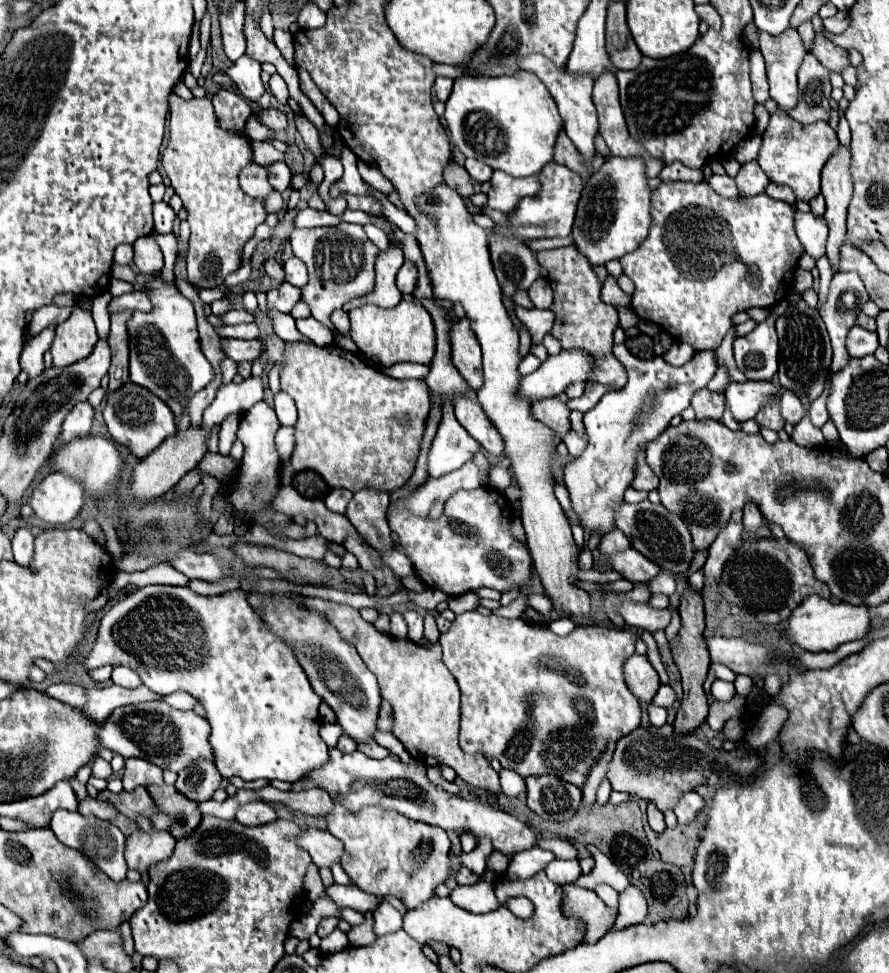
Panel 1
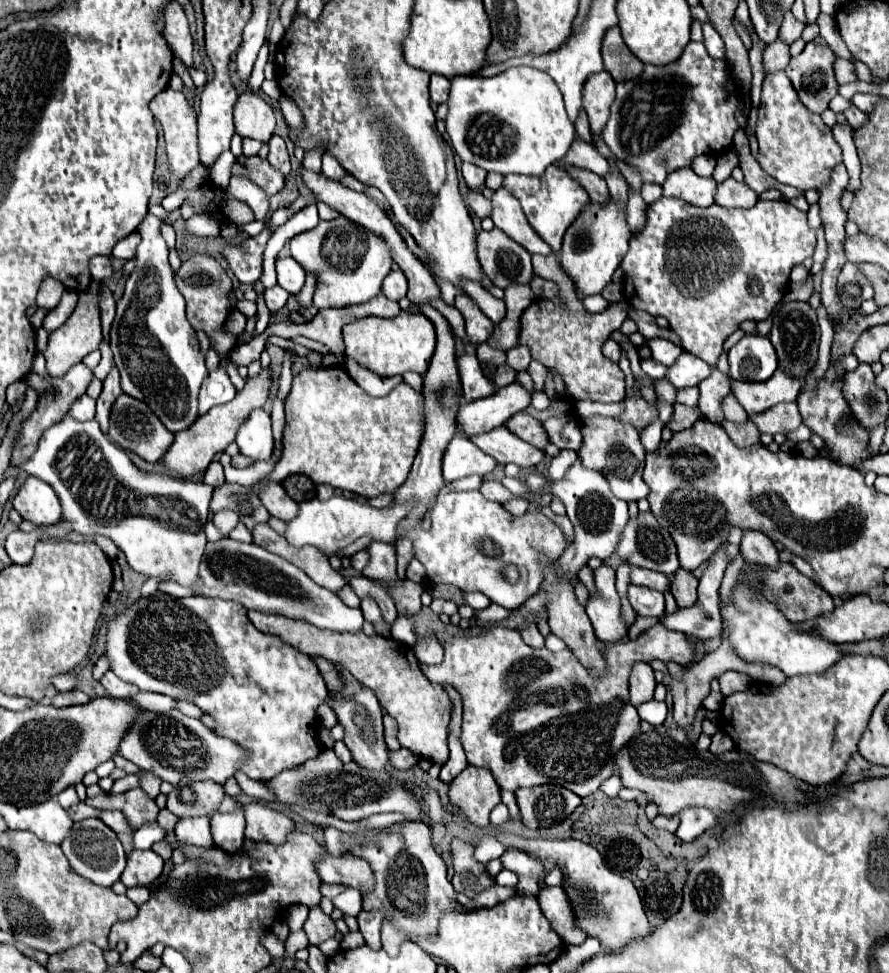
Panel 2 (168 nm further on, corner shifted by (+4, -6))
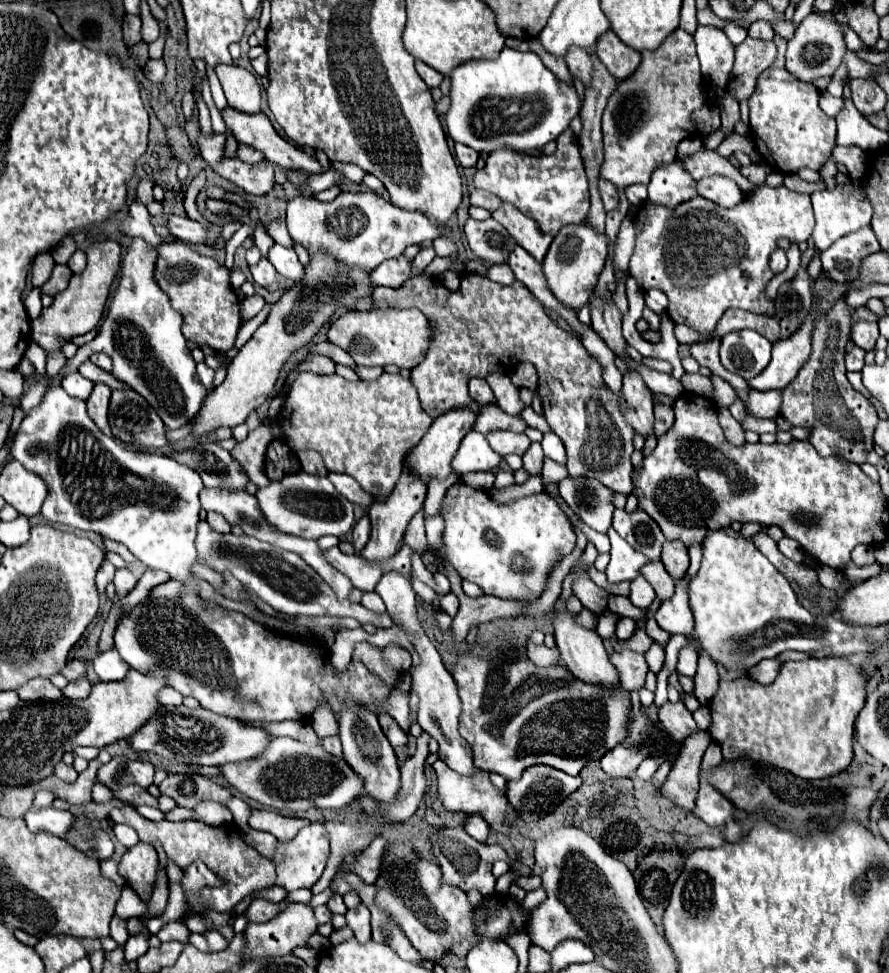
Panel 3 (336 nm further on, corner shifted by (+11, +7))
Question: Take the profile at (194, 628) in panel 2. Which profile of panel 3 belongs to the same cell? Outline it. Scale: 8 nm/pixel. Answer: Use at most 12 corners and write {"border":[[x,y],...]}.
{"border":[[178,581],[118,623],[132,669],[240,721],[390,695],[362,663]]}

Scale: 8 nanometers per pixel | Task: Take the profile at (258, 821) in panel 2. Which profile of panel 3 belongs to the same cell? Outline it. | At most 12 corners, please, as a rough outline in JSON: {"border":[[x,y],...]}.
{"border":[[254,809],[248,825],[290,841],[308,821]]}

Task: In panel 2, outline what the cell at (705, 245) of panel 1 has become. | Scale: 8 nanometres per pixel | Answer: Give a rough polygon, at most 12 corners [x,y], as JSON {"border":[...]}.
{"border":[[789,202],[647,206],[633,308],[715,366],[813,256]]}

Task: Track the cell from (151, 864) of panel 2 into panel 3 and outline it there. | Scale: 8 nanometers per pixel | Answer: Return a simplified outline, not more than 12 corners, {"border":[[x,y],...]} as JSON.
{"border":[[148,843],[130,847],[120,875],[148,897],[156,879],[158,855]]}

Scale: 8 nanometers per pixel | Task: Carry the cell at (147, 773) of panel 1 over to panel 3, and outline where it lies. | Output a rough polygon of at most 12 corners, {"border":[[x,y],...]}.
{"border":[[114,757],[96,779],[112,791],[136,783],[148,789],[154,767]]}

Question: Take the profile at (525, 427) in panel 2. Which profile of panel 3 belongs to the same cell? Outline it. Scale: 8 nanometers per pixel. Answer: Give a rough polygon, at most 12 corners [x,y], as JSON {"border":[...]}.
{"border":[[496,403],[484,405],[476,431],[494,429],[524,433],[520,415],[508,415]]}

